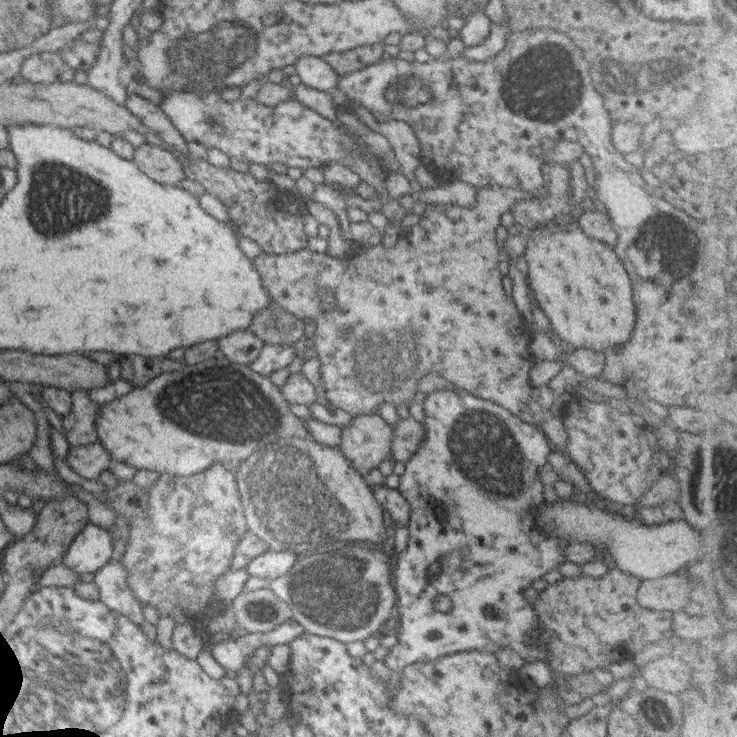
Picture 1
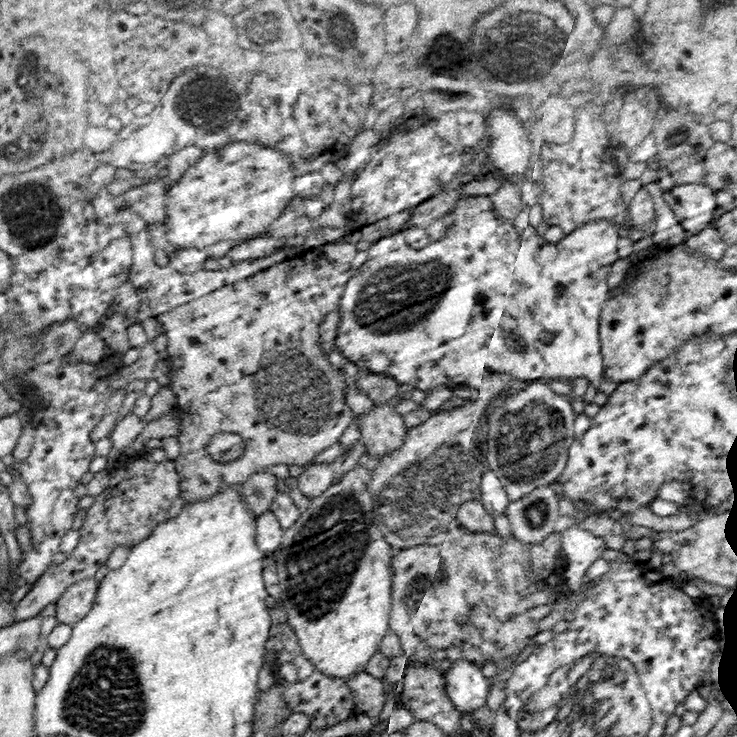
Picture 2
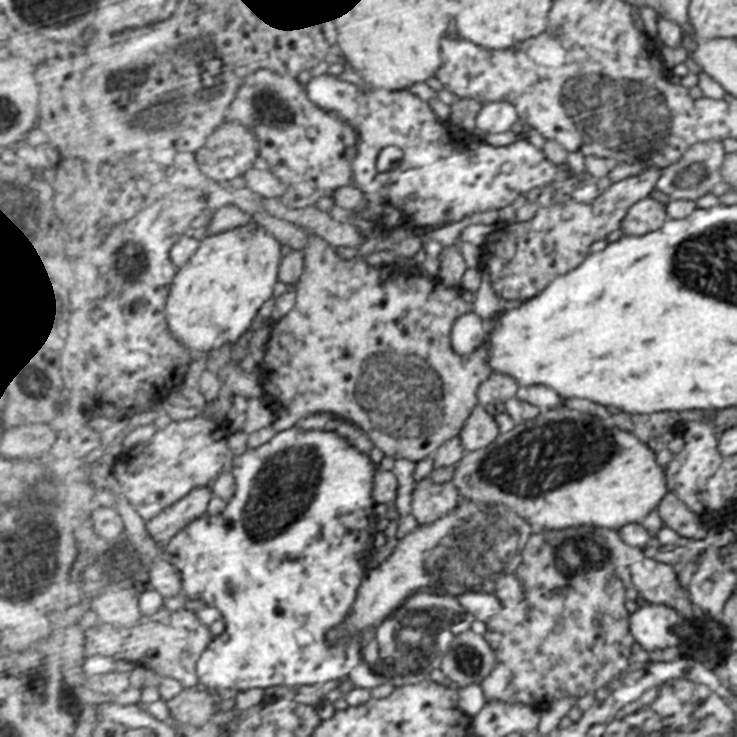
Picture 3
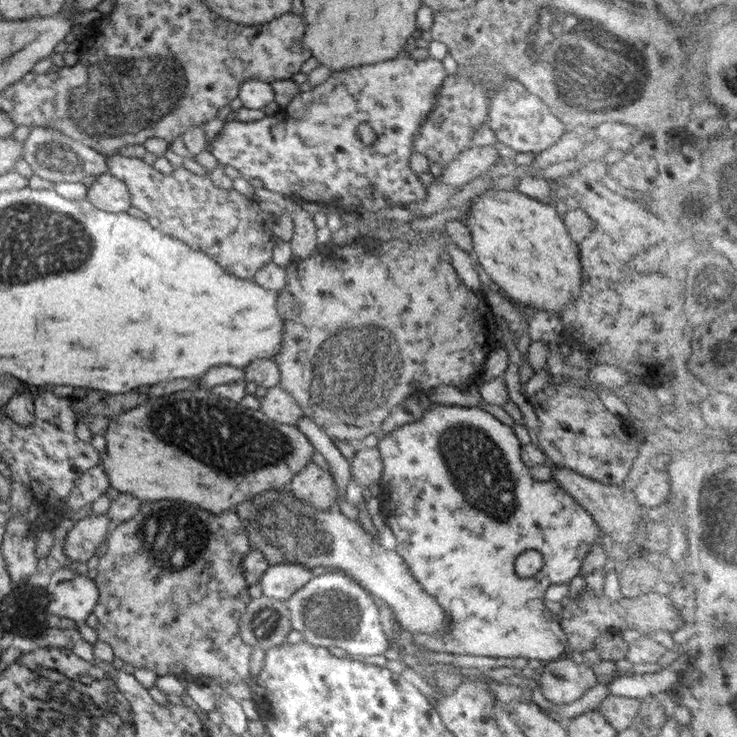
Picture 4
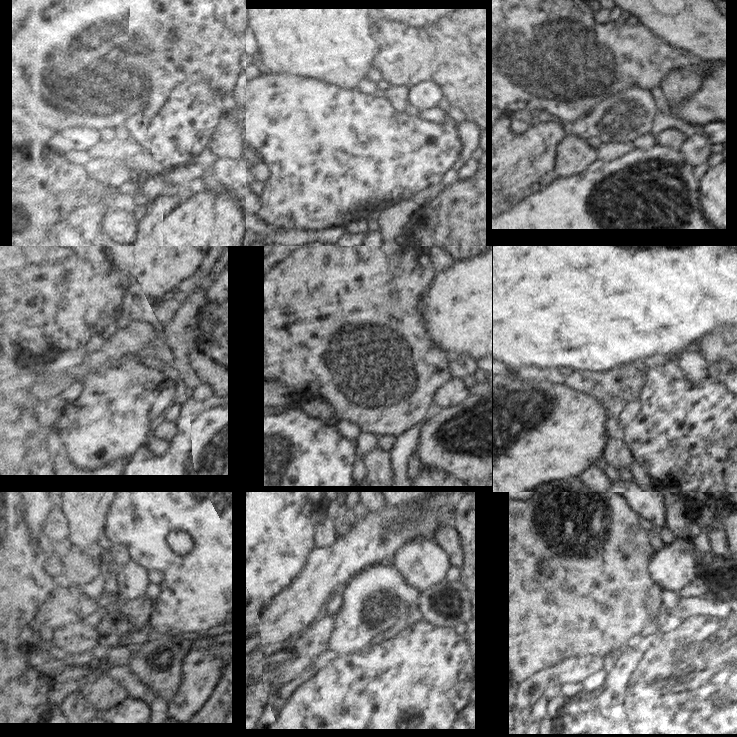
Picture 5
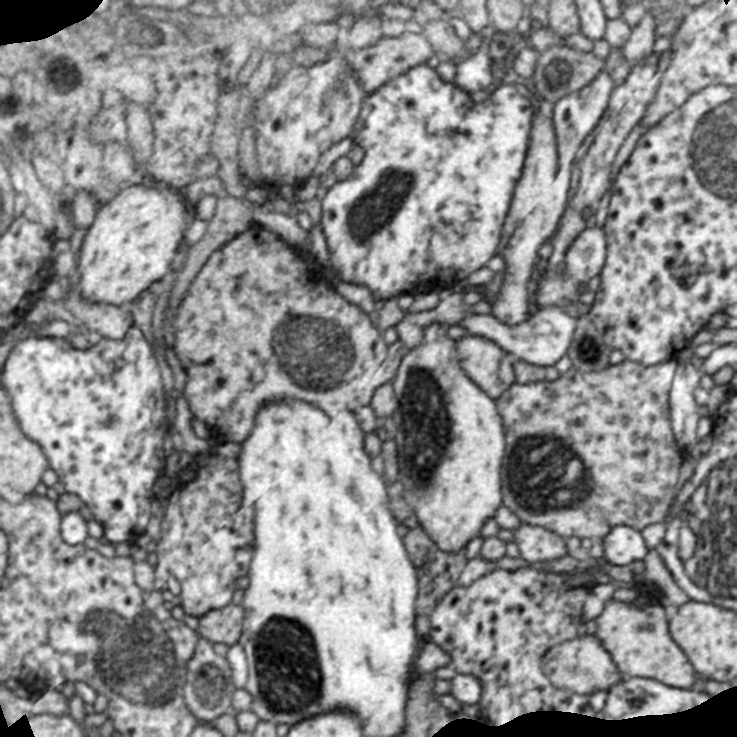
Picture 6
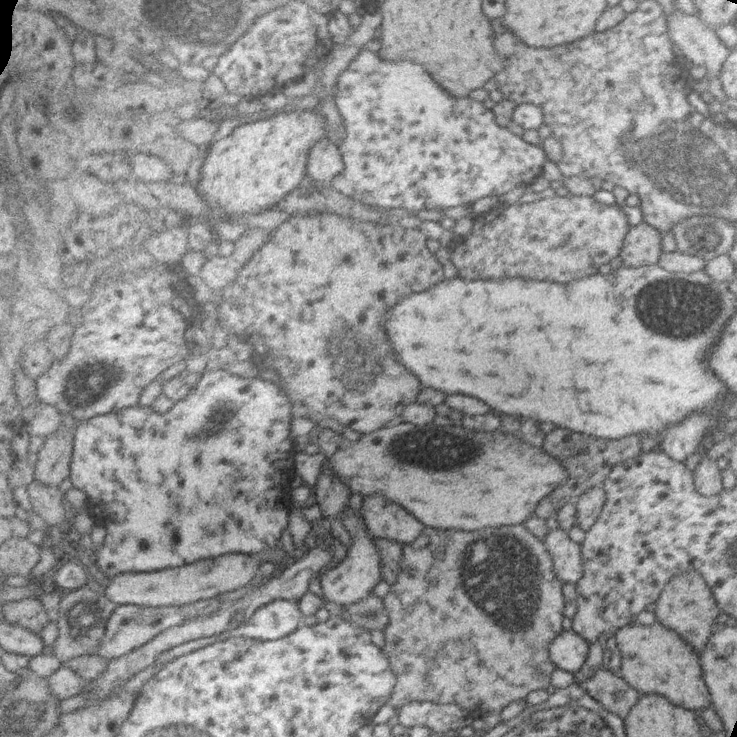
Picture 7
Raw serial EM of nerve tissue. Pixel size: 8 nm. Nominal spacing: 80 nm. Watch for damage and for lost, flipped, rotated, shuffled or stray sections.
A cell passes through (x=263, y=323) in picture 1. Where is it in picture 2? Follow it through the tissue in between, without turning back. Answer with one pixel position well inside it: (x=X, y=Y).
(x=259, y=490)

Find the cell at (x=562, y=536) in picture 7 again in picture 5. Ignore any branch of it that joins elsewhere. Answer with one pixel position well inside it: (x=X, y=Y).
(x=645, y=498)

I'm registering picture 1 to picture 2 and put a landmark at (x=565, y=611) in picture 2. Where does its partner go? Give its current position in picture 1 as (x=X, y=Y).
(x=170, y=647)

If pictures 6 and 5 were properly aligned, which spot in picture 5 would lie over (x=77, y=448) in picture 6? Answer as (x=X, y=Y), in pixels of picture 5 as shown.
(x=354, y=126)

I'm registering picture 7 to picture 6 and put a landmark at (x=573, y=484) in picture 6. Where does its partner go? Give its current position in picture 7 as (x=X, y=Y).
(x=506, y=599)

